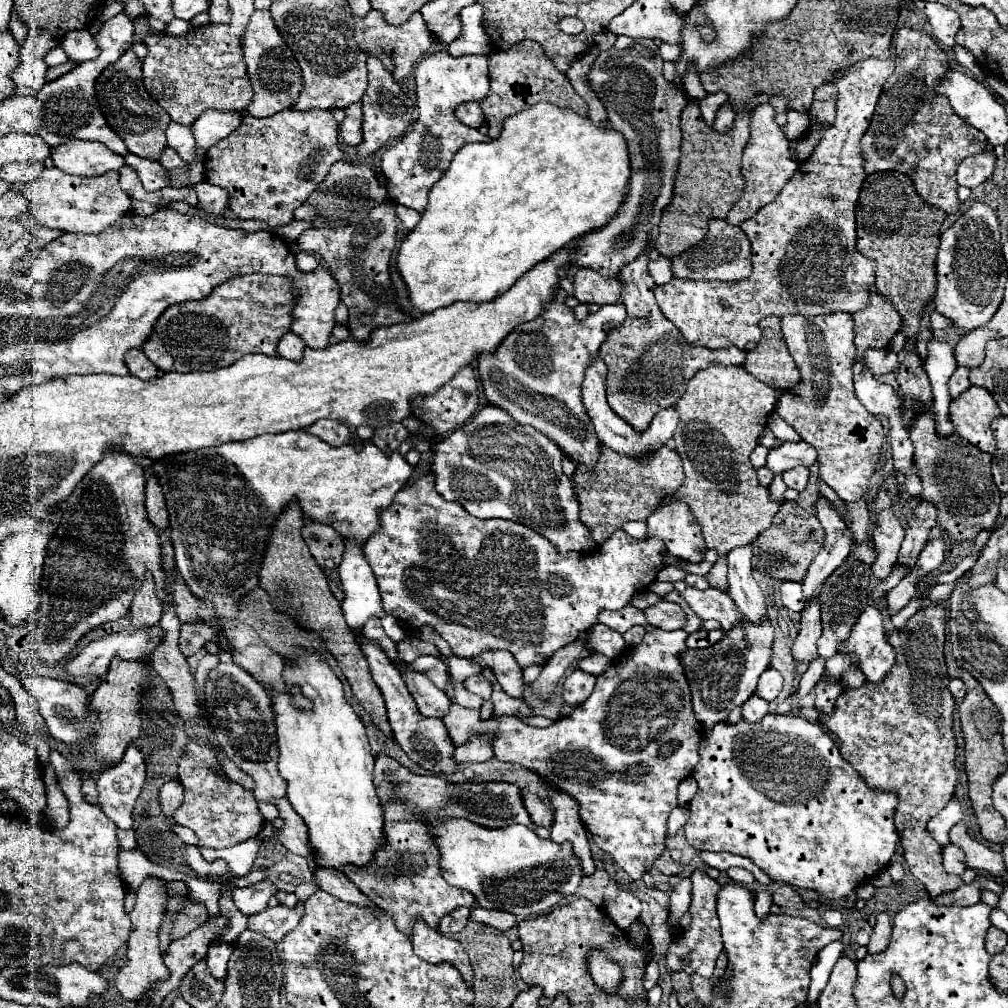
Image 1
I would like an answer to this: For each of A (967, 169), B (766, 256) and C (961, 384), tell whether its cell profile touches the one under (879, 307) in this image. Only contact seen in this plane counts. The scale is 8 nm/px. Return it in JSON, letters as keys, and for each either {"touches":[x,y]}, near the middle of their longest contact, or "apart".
{"A":"apart","B":{"touches":[869,303]},"C":"apart"}

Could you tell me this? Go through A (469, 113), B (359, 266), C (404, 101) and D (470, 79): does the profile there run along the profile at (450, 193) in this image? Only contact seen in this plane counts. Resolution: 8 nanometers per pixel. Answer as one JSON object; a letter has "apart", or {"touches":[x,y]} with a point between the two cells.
{"A":"apart","B":{"touches":[396,248]},"C":"apart","D":{"touches":[448,166]}}

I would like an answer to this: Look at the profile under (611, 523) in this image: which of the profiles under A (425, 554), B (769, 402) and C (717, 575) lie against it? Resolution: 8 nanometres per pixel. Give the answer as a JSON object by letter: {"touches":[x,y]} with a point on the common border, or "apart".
{"A":{"touches":[656,504]},"B":{"touches":[683,470]},"C":"apart"}

